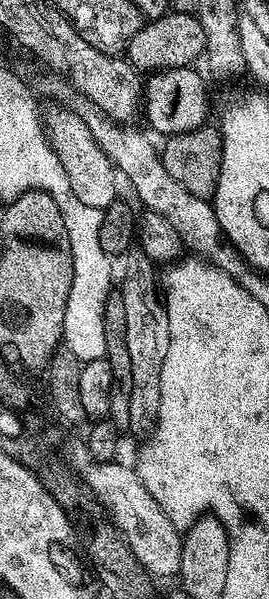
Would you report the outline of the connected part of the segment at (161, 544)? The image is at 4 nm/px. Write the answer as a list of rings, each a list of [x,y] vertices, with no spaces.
[[[83,439],[74,441],[72,448],[70,444],[70,452],[73,470],[80,475],[82,482],[86,482],[86,486],[90,486],[90,490],[94,490],[98,502],[102,502],[102,506],[123,534],[124,541],[128,543],[130,550],[134,550],[134,558],[142,562],[142,566],[153,578],[179,577],[182,558],[181,529],[176,528],[174,522],[166,518],[162,506],[154,502],[154,494],[146,490],[139,471],[135,467],[127,468],[121,462],[98,462],[90,454]]]

